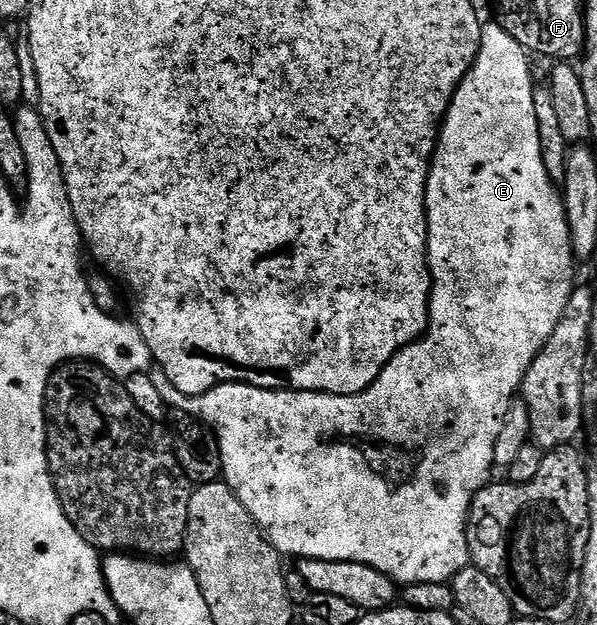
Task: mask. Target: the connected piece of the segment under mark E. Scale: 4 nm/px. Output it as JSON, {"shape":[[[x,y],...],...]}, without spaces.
{"shape":[[[495,22],[485,23],[480,33],[480,53],[476,55],[476,61],[472,64],[472,69],[464,75],[464,80],[458,86],[458,90],[454,94],[454,98],[450,102],[448,112],[444,116],[444,123],[438,129],[438,139],[436,141],[436,152],[432,155],[432,169],[428,171],[428,185],[426,186],[426,210],[428,211],[428,269],[434,277],[434,298],[428,307],[428,331],[416,341],[415,344],[406,346],[399,352],[389,364],[382,370],[382,374],[371,384],[365,392],[359,392],[353,396],[331,396],[325,392],[293,392],[291,390],[273,390],[271,388],[255,388],[249,384],[220,384],[216,388],[211,388],[206,394],[201,396],[187,396],[182,394],[182,390],[178,390],[174,386],[174,382],[170,382],[170,378],[166,378],[166,374],[161,368],[153,367],[150,375],[154,386],[158,386],[159,392],[162,394],[164,403],[176,408],[188,418],[199,418],[205,425],[210,426],[214,433],[219,446],[220,457],[222,458],[223,483],[228,485],[229,490],[238,498],[238,502],[242,502],[242,506],[246,506],[246,510],[254,518],[269,542],[276,547],[276,551],[281,557],[296,556],[300,560],[329,560],[330,562],[358,562],[370,566],[374,570],[378,570],[382,574],[392,577],[397,585],[407,586],[417,584],[418,582],[448,582],[453,576],[456,576],[466,567],[469,567],[470,557],[468,554],[468,512],[472,508],[472,499],[479,494],[480,489],[489,483],[488,471],[494,468],[494,442],[498,442],[498,434],[502,434],[502,426],[506,414],[510,410],[512,401],[517,399],[518,393],[521,391],[524,383],[524,375],[528,373],[528,368],[534,362],[534,358],[539,352],[544,351],[549,333],[553,332],[558,326],[562,310],[567,309],[570,298],[574,291],[574,283],[572,279],[576,276],[576,267],[578,261],[572,252],[572,243],[570,242],[570,226],[566,222],[566,210],[564,209],[564,197],[561,189],[553,184],[550,174],[546,174],[546,162],[542,162],[542,142],[538,138],[538,114],[534,114],[534,94],[536,88],[532,84],[532,72],[528,69],[529,53],[525,52],[524,47],[518,42],[514,42],[514,38],[510,38],[510,34],[506,34],[506,30],[502,30],[499,24]]]}

